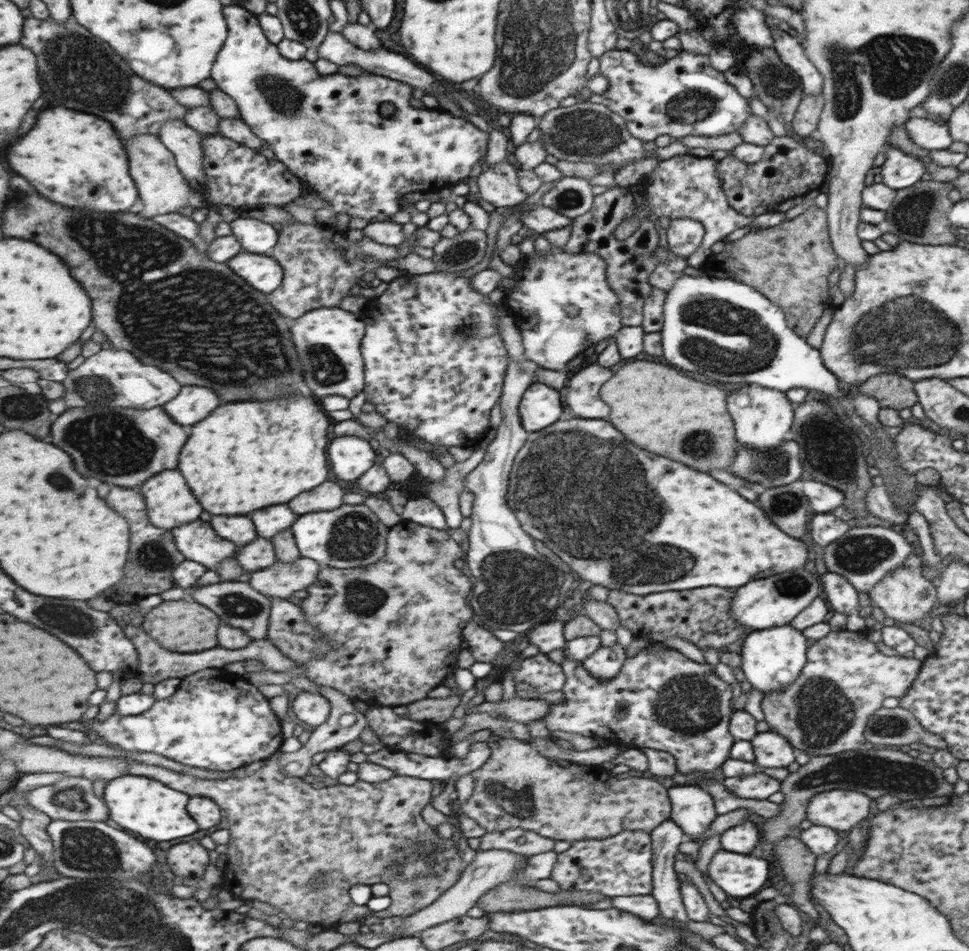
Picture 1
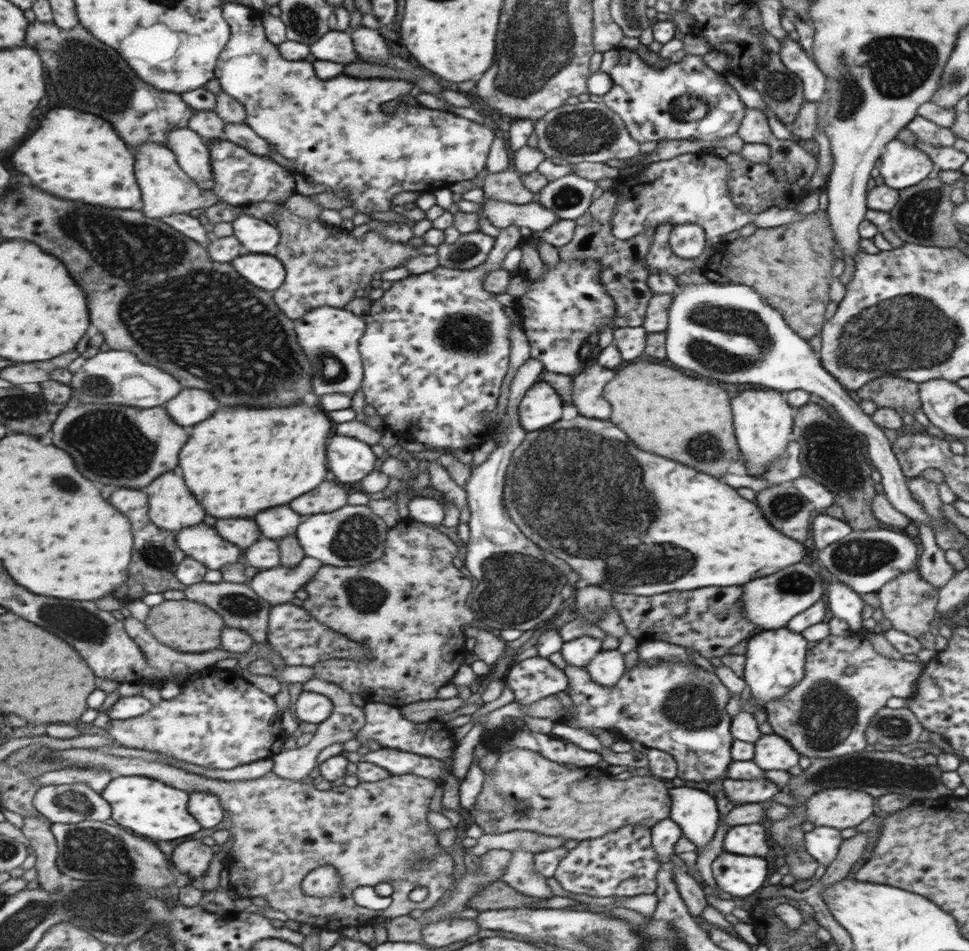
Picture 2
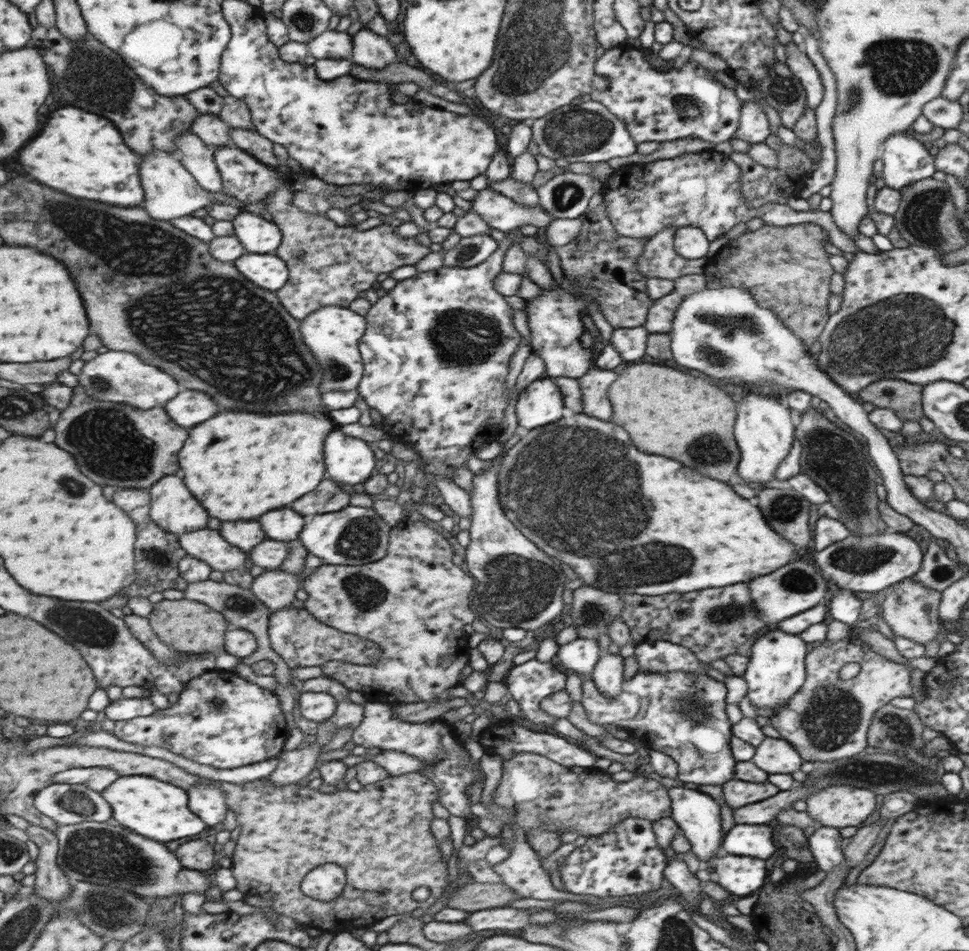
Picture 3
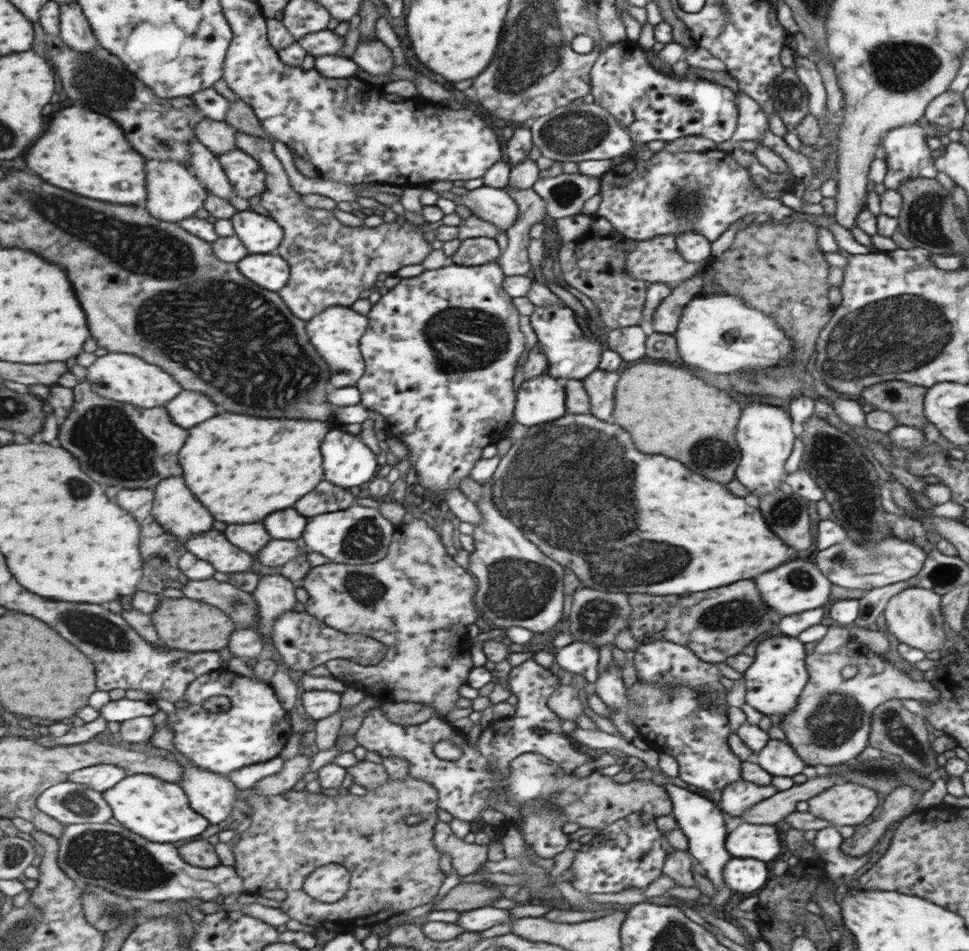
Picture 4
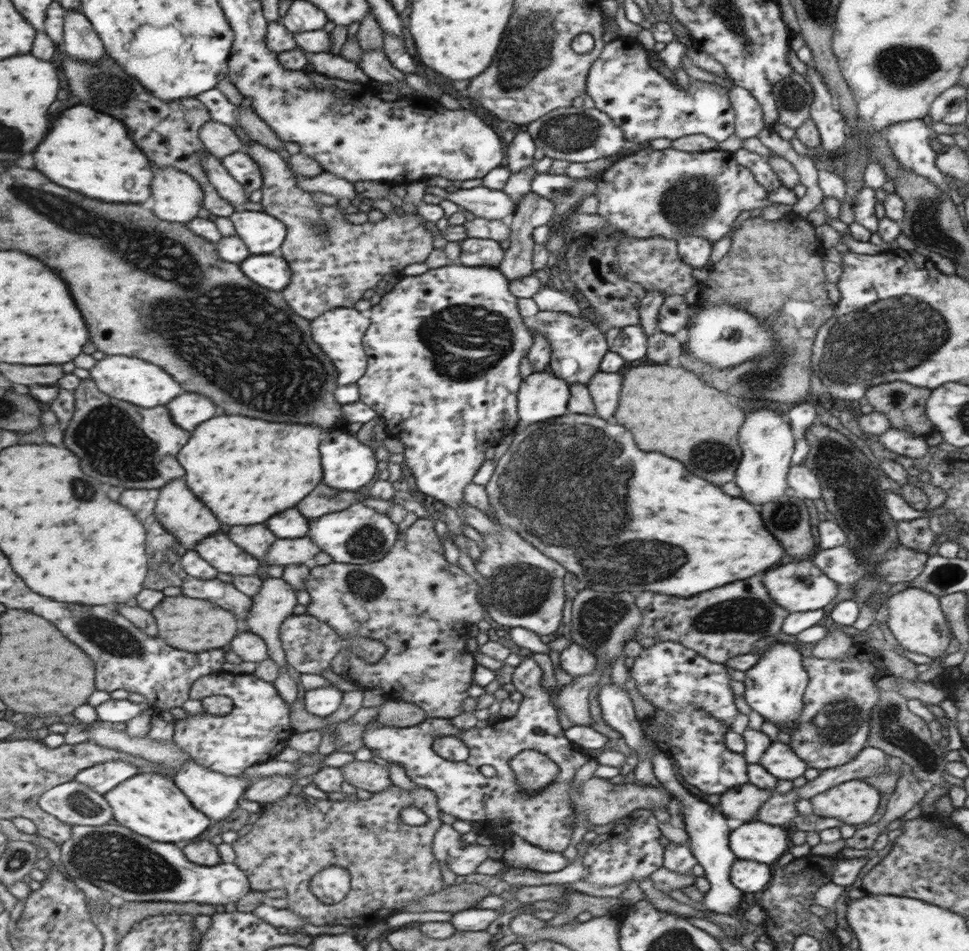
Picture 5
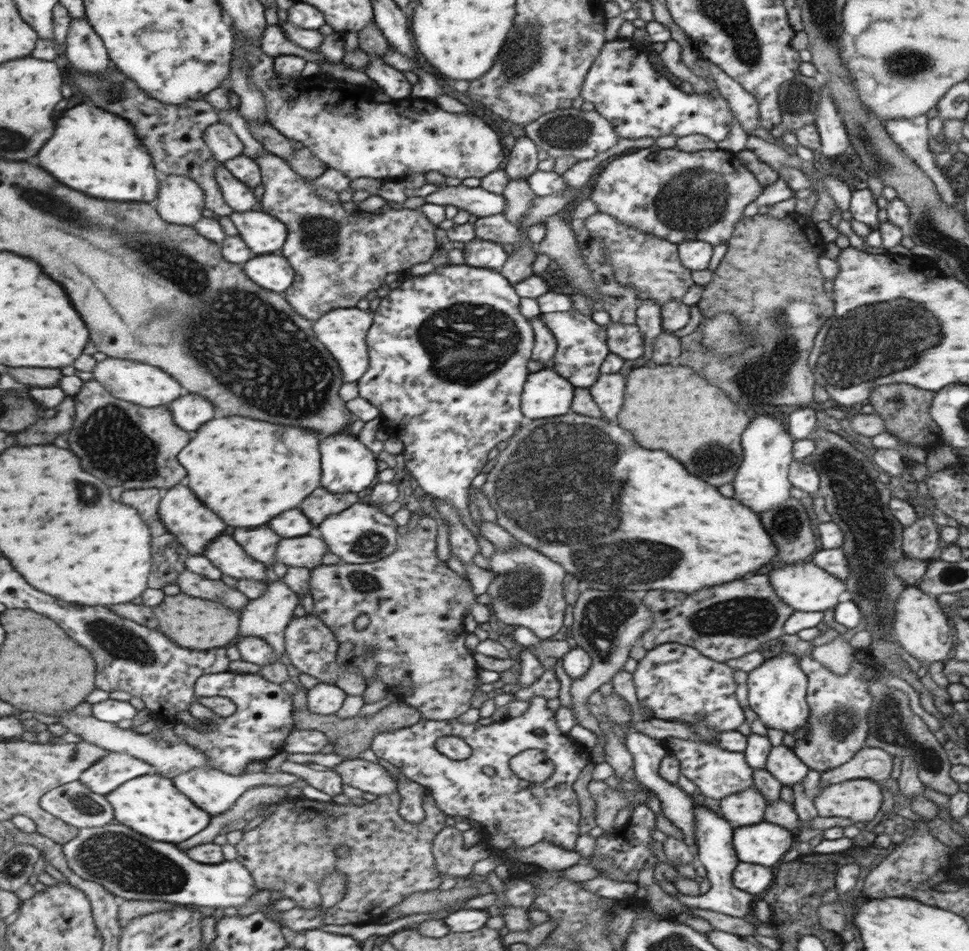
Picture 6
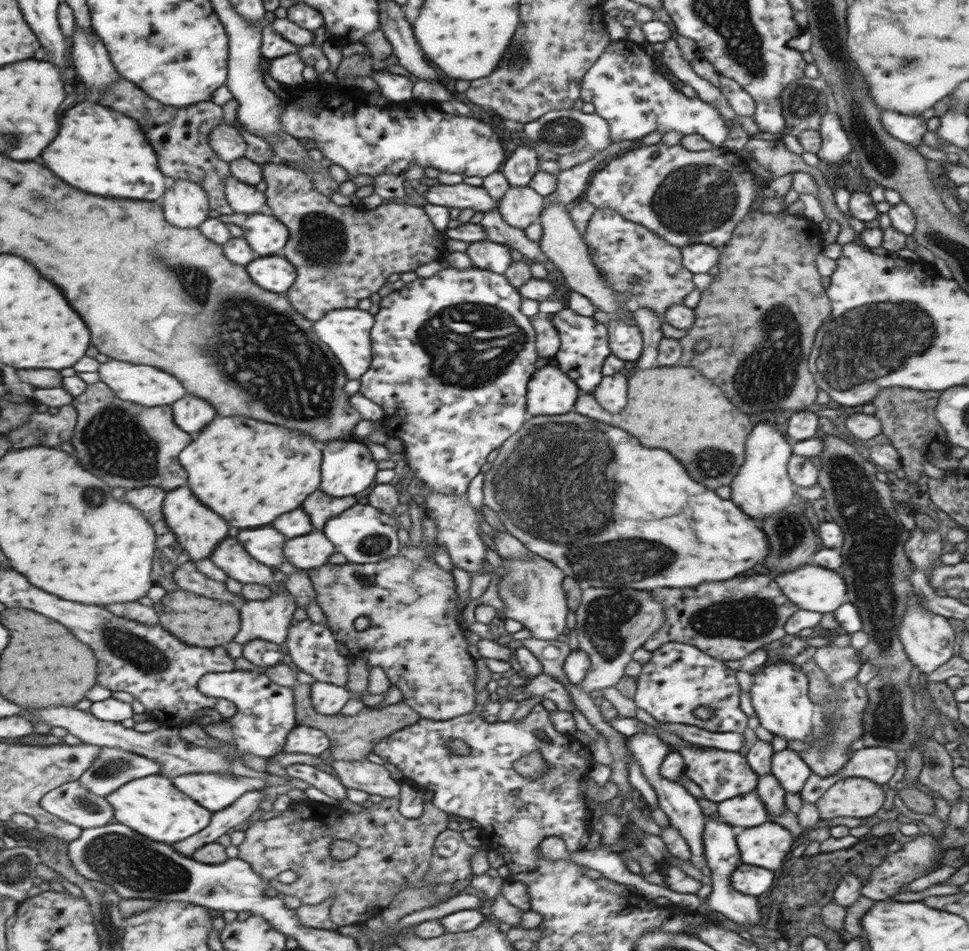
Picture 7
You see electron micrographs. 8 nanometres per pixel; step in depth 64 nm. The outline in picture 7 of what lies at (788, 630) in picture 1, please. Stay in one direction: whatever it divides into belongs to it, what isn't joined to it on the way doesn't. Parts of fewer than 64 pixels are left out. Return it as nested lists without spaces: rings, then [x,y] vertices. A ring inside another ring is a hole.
[[[777,662],[756,671],[752,676],[749,695],[759,724],[774,736],[782,736],[787,741],[804,742],[806,736],[812,734],[812,712],[815,705],[808,694],[808,679],[806,673],[789,662]]]

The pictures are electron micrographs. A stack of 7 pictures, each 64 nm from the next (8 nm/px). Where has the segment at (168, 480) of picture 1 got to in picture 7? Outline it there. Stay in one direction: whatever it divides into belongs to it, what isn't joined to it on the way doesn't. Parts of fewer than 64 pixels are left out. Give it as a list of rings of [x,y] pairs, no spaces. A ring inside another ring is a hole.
[[[188,486],[169,491],[164,503],[164,513],[167,515],[168,525],[176,531],[180,543],[188,550],[194,562],[212,559],[219,549],[218,544],[226,540],[232,530],[230,524],[220,514],[210,510],[206,504],[202,504]]]

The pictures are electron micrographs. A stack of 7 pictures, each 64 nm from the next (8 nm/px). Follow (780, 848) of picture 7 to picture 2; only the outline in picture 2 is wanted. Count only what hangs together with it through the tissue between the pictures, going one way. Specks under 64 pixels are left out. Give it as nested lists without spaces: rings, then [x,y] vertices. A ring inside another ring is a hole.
[[[752,823],[730,827],[723,836],[723,849],[732,854],[764,857],[770,846],[766,846],[766,830]]]

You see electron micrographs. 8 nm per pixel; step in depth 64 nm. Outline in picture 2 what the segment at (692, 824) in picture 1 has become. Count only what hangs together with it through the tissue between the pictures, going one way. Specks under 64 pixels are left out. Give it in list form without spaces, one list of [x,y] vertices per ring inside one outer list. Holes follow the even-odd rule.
[[[677,784],[669,788],[669,796],[671,799],[670,818],[674,822],[679,823],[682,827],[683,836],[697,846],[696,852],[704,848],[712,837],[714,832],[720,826],[720,814],[716,810],[716,802],[714,798],[708,794],[708,798],[688,798],[688,788],[680,788]]]

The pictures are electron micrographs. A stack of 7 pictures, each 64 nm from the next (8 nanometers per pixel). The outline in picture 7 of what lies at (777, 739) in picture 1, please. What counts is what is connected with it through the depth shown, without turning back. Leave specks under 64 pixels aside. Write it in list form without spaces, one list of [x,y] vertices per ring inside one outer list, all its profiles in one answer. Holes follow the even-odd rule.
[[[788,748],[775,752],[771,758],[771,773],[779,780],[785,792],[800,794],[813,771],[803,757]]]

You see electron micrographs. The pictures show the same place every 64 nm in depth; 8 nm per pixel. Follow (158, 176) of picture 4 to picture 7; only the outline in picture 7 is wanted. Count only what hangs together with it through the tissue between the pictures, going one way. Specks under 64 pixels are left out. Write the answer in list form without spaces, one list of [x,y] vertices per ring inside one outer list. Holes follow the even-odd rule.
[[[174,180],[163,200],[167,219],[180,228],[201,228],[213,209],[205,187],[190,180]]]

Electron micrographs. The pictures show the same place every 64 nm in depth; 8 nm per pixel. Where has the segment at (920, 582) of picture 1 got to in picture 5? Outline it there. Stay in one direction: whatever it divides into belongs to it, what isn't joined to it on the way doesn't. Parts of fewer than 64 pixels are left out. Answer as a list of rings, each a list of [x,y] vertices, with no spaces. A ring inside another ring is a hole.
[[[908,588],[890,597],[890,600],[887,602],[886,622],[892,634],[894,634],[894,638],[898,640],[904,650],[914,652],[914,654],[928,656],[930,659],[944,656],[940,655],[940,652],[944,652],[944,650],[948,648],[948,642],[950,642],[950,626],[948,626],[944,614],[942,614],[942,610],[940,610],[940,603],[941,602],[938,602],[938,596],[918,588]]]

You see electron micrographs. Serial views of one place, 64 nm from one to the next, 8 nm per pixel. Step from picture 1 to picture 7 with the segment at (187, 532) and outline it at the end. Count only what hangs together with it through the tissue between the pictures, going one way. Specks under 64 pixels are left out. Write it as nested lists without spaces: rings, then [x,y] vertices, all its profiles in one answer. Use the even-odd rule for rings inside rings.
[[[228,538],[226,542],[222,542],[211,560],[223,568],[232,579],[242,584],[259,583],[268,587],[276,584],[276,568],[252,557],[248,548],[238,538]]]

